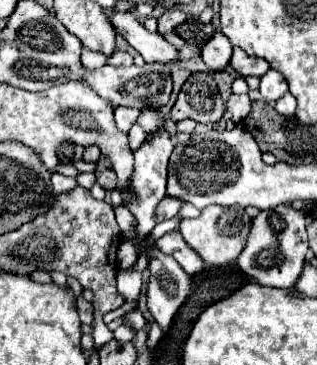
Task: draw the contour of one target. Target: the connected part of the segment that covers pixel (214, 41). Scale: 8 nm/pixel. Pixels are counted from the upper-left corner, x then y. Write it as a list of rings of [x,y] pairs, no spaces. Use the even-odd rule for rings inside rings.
[[[217,32],[201,50],[201,58],[205,60],[205,64],[217,72],[217,70],[223,70],[227,64],[229,64],[229,58],[231,58],[231,50],[233,50],[233,44],[229,42],[229,38],[225,38],[225,34]]]

